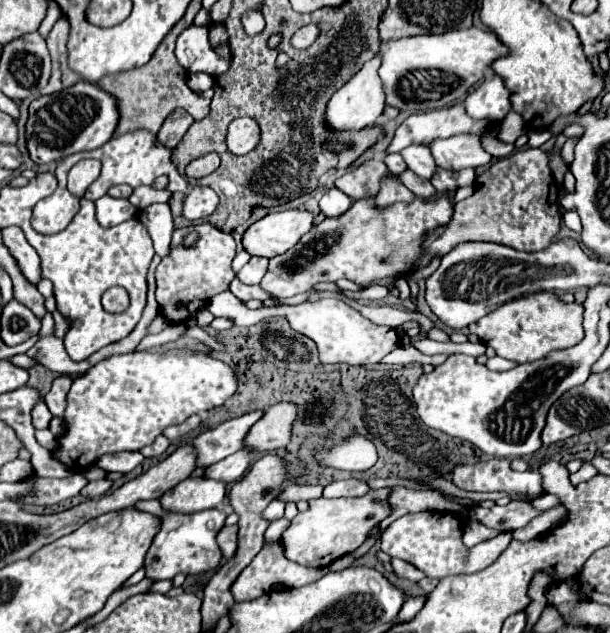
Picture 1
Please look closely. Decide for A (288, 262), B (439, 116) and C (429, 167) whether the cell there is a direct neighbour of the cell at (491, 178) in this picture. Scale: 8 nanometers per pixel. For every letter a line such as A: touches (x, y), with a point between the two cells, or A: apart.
A: touches (432, 230)
B: apart
C: apart

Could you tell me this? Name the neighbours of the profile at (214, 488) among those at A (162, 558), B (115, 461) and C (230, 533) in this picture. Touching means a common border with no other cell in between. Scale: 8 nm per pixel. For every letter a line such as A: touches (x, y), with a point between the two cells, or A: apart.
A: touches (182, 514)
B: apart
C: apart

